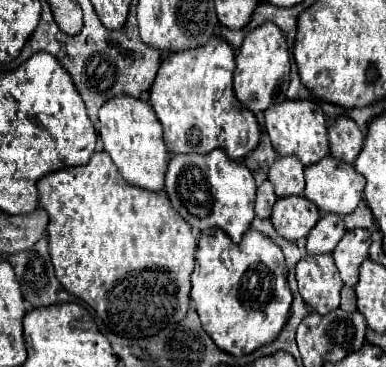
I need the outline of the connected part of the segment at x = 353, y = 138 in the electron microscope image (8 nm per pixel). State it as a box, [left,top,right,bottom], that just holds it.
[329,115,363,163]

